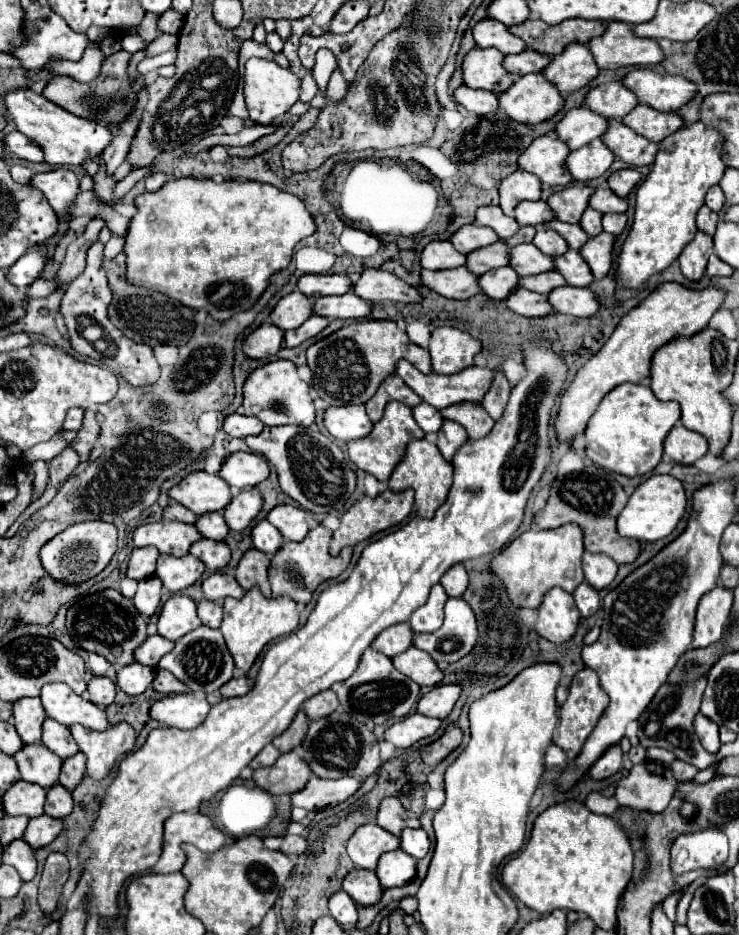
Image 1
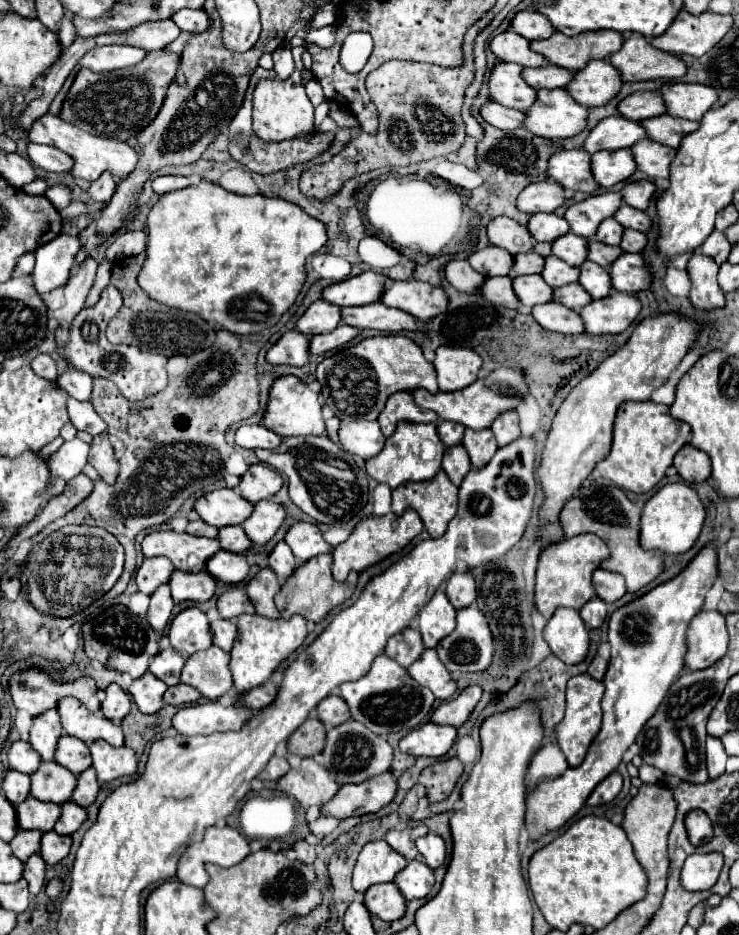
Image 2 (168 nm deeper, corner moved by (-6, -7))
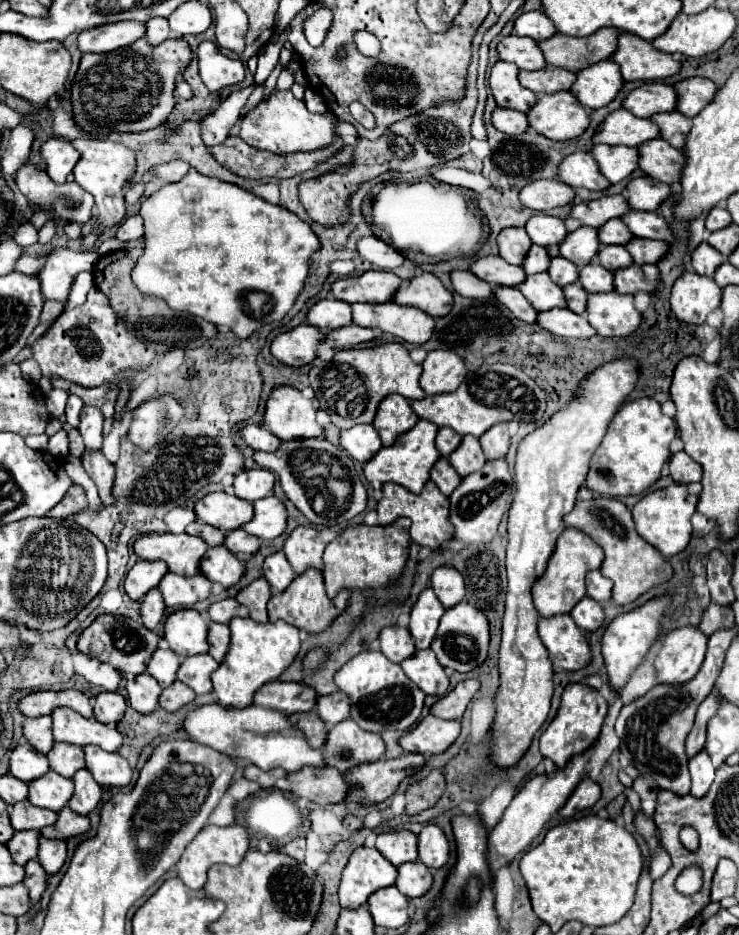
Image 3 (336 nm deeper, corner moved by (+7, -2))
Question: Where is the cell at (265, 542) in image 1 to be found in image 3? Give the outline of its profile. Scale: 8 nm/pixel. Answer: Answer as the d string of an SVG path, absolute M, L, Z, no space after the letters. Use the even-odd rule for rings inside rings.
M274 552L264 560L264 578L270 582L272 592L282 592L294 580L294 570L290 568L284 552Z

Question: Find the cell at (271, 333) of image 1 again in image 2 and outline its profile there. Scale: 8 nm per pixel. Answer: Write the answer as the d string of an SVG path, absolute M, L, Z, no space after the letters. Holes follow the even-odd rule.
M287 331L267 353L269 363L303 367L309 363L309 337L301 331Z

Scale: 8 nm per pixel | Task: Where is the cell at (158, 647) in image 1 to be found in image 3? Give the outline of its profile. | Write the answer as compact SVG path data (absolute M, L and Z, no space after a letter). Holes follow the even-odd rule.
M158 648L152 654L150 664L146 666L146 672L150 672L158 680L158 684L162 688L166 688L166 686L170 686L176 680L176 670L178 670L180 662L182 662L182 658L178 654L174 654L172 650Z

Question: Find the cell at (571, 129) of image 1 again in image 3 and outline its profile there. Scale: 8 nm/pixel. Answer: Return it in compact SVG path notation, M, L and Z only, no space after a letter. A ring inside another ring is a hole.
M620 108L610 112L604 122L598 126L592 136L594 144L622 144L622 146L640 146L646 140L658 138L658 126L646 118L638 118L628 110Z

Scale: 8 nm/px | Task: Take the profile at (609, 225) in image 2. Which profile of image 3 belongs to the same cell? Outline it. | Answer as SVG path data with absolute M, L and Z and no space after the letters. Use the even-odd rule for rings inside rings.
M612 218L606 226L598 228L600 244L626 244L632 238L632 232L620 222L620 218Z

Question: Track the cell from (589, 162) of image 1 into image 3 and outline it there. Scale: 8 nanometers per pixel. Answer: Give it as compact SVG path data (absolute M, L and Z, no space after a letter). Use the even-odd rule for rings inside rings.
M596 144L590 154L598 162L600 174L606 176L610 184L624 180L638 164L638 148L630 148L630 146Z

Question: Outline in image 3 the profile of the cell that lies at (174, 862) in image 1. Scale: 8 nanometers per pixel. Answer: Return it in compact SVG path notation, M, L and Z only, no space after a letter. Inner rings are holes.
M232 824L232 826L204 826L200 834L186 846L180 862L176 864L178 878L192 890L200 890L206 884L206 872L214 864L228 864L238 866L248 850L248 830L244 826Z

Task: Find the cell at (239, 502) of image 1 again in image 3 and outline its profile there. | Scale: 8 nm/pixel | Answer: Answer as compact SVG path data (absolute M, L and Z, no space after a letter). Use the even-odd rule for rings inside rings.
M272 494L254 502L254 518L242 526L248 534L258 536L262 540L272 540L280 536L286 528L286 508Z

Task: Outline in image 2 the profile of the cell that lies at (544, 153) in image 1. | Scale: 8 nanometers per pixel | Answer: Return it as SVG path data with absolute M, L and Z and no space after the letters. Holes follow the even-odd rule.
M583 149L559 151L549 159L549 179L561 183L565 189L595 193L599 185L591 173L591 155Z

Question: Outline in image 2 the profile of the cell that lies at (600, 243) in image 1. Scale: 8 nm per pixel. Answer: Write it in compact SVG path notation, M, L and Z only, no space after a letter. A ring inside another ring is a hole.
M625 253L613 263L613 289L621 293L639 293L651 287L651 273L641 255Z

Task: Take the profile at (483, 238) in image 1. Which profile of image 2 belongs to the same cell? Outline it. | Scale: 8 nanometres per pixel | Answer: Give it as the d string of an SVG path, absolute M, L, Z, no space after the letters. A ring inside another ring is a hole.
M489 245L489 247L473 253L469 257L469 263L475 271L479 271L485 277L495 277L495 275L507 277L511 267L513 267L513 257L509 255L509 251L503 251L501 247L495 247L495 245Z

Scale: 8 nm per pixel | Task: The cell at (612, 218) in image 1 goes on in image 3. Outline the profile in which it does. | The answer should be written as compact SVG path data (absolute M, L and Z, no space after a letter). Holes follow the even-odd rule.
M634 236L630 242L626 242L624 248L632 254L636 264L656 264L666 254L668 244Z

